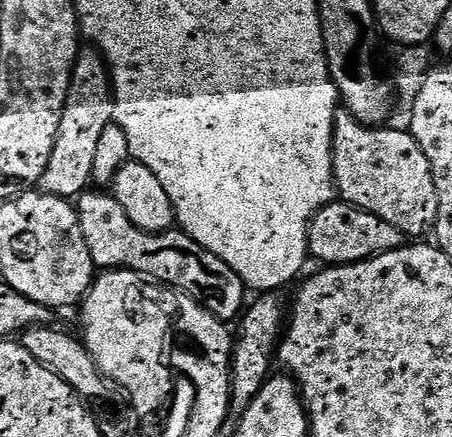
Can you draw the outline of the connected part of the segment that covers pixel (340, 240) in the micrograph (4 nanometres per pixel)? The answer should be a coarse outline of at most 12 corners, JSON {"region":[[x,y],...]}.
{"region":[[345,202],[310,220],[309,255],[359,264],[403,247],[396,226]]}

